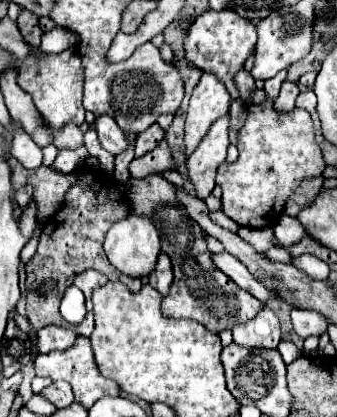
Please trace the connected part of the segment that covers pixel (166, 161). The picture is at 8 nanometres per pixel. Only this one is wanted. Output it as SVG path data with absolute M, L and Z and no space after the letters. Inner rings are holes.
M160 141L156 149L130 163L130 175L136 179L144 175L162 175L162 171L176 171L176 163L166 141Z

